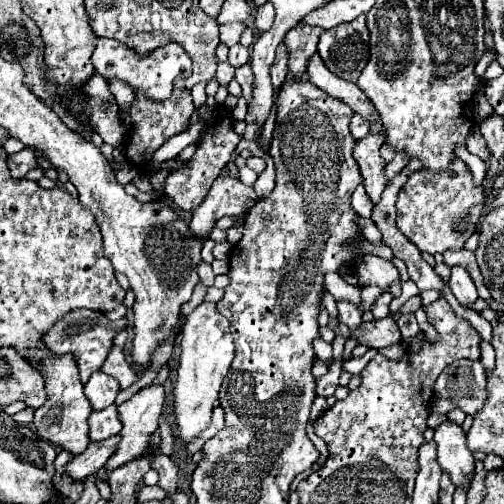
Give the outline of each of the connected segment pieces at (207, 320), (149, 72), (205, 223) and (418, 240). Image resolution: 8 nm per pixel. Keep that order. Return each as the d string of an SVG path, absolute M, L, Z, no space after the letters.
M203 301L195 307L181 327L181 359L179 377L175 383L175 419L181 441L193 441L203 429L209 427L213 405L223 377L233 361L233 337L229 333L229 321L217 311L215 303Z
M99 37L97 47L95 47L93 65L95 65L95 71L101 73L103 77L117 77L117 79L129 83L131 87L141 89L145 95L153 97L155 101L161 101L161 99L167 99L173 91L173 81L179 75L179 59L189 59L185 49L181 49L179 45L165 45L141 59L137 53L133 53L119 41Z
M221 171L205 201L193 211L189 223L191 231L201 239L207 239L217 219L225 215L243 215L255 205L255 201L259 201L259 197L253 187L243 185L239 177L233 177L229 171Z
M455 159L455 165L441 173L439 177L431 177L431 173L415 171L397 199L397 227L405 237L415 243L421 251L431 255L445 253L447 249L459 251L465 241L477 231L481 215L485 211L485 187L473 185L471 171L461 159Z

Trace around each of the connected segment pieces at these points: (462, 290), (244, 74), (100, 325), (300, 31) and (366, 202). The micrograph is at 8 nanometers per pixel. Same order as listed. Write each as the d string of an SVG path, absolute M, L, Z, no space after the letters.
M459 265L451 267L451 279L447 285L461 305L471 305L477 301L477 289L475 289L469 273L463 267L459 267Z
M245 63L243 67L239 67L239 69L237 69L235 79L237 79L237 83L241 85L241 89L243 89L243 97L245 97L247 105L249 105L249 103L251 103L251 89L253 89L253 81L255 81L253 71L251 71L249 63Z
M75 309L71 313L67 313L65 317L61 317L55 327L51 327L45 335L43 335L43 343L47 345L47 349L55 355L63 355L63 353L71 353L77 361L79 367L79 375L81 381L85 383L91 373L99 371L103 361L107 359L109 349L113 347L113 337L117 331L125 329L127 319L119 319L119 321L109 321L101 311L91 311L91 309Z
M297 25L293 27L285 37L285 47L289 51L289 75L297 81L305 81L305 69L309 57L317 51L317 41L323 29L309 27L309 25Z
M359 185L359 187L355 189L355 193L353 193L353 197L351 197L351 207L355 209L357 215L361 215L361 217L371 217L373 203L371 203L371 199L367 197L363 185Z

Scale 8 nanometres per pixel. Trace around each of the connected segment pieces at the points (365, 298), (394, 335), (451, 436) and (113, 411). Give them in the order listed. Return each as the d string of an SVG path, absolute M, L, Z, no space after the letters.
M365 286L361 290L361 298L363 302L363 307L365 310L369 311L371 305L374 303L375 299L381 295L382 290L377 286Z
M393 317L373 319L371 323L361 323L359 329L351 331L351 337L369 349L389 347L389 345L401 341L401 333L399 333L399 327L393 321Z
M445 421L435 429L433 441L437 445L437 461L441 471L449 475L451 483L457 489L467 491L471 487L475 459L473 453L467 449L463 429L451 421Z
M109 405L107 409L93 411L89 417L89 439L91 441L103 441L111 435L117 435L121 425L117 419L117 407Z

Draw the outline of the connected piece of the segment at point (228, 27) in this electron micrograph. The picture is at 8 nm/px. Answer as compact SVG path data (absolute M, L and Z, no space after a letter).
M225 23L225 25L221 25L221 43L225 43L227 47L239 43L243 29L245 29L245 23Z

